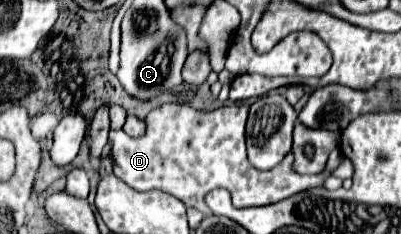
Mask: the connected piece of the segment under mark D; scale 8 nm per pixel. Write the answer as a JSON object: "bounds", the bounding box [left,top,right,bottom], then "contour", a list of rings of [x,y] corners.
{"bounds":[110,103,342,215],"contour":[[[164,103],[146,117],[146,133],[130,139],[122,129],[110,131],[110,155],[114,159],[114,175],[136,191],[164,191],[180,199],[186,207],[196,207],[204,215],[212,215],[204,207],[204,195],[216,187],[232,193],[234,207],[270,205],[292,197],[310,187],[320,187],[332,169],[342,161],[340,149],[330,153],[328,169],[316,177],[292,173],[292,153],[288,153],[276,169],[258,171],[250,167],[246,157],[244,125],[248,117],[246,105],[228,105],[214,111],[198,111],[186,103]]]}

